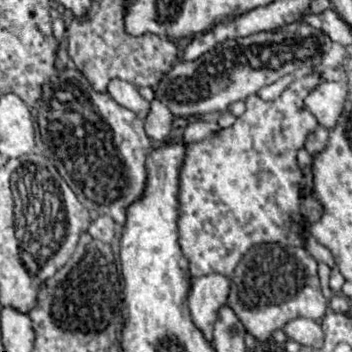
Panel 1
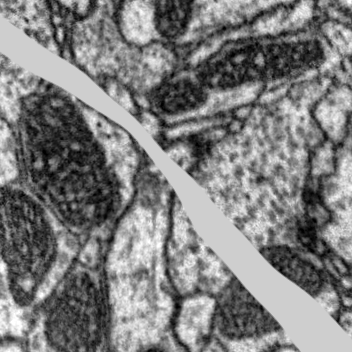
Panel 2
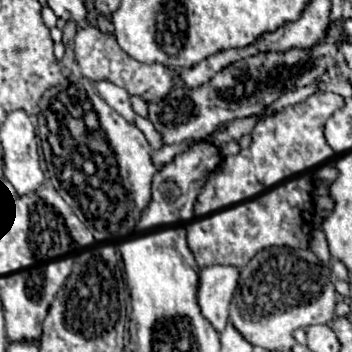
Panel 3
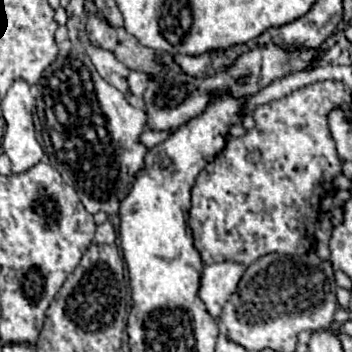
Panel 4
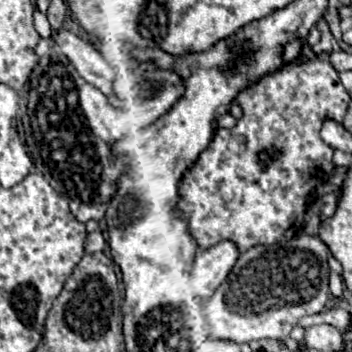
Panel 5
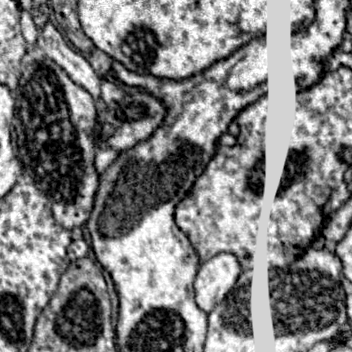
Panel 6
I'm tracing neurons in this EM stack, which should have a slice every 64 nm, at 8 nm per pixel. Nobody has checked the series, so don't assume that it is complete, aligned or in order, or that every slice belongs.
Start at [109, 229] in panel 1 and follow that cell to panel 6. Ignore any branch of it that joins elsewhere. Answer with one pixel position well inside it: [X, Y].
[79, 249]

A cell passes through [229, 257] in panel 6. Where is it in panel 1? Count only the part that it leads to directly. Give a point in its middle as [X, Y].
[207, 294]

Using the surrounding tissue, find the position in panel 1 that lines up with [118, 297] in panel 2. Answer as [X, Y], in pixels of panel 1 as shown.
[133, 270]

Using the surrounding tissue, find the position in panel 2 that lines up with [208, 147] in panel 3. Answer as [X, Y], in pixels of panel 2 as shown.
[202, 132]

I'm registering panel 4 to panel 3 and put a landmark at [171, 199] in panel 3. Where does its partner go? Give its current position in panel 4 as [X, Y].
[166, 175]

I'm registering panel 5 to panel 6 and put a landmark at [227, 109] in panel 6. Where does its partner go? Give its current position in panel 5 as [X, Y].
[233, 90]

